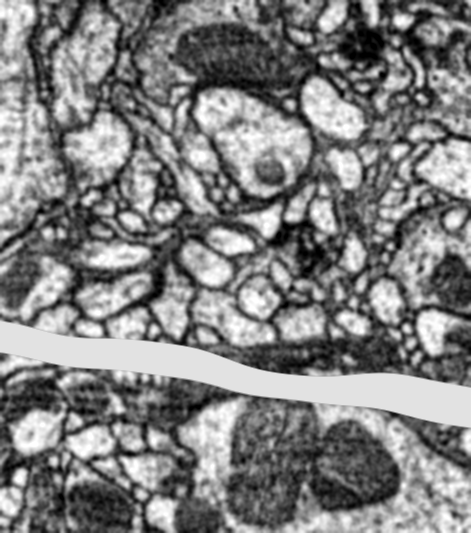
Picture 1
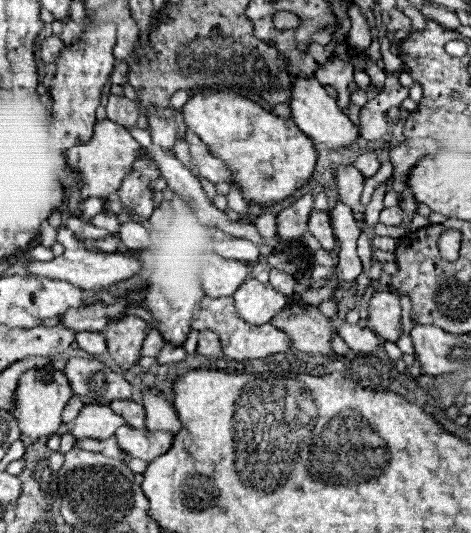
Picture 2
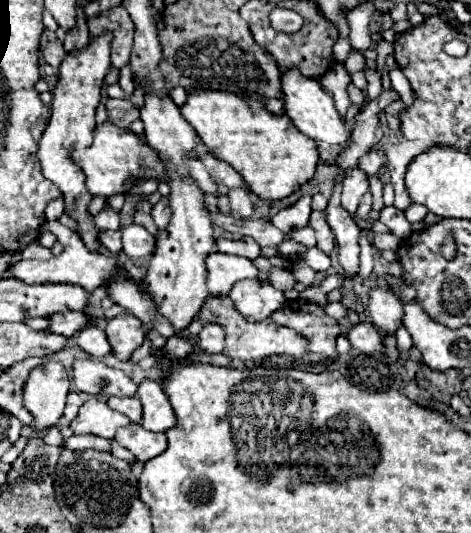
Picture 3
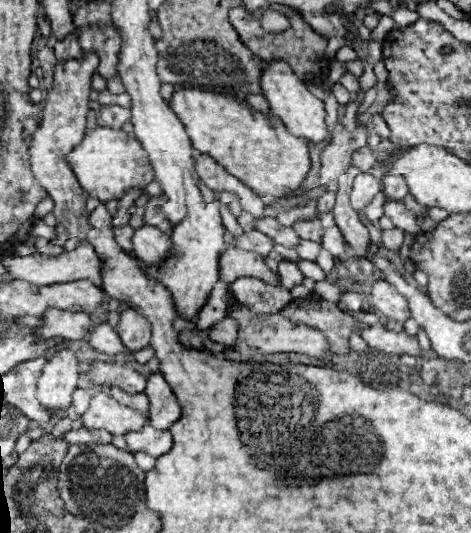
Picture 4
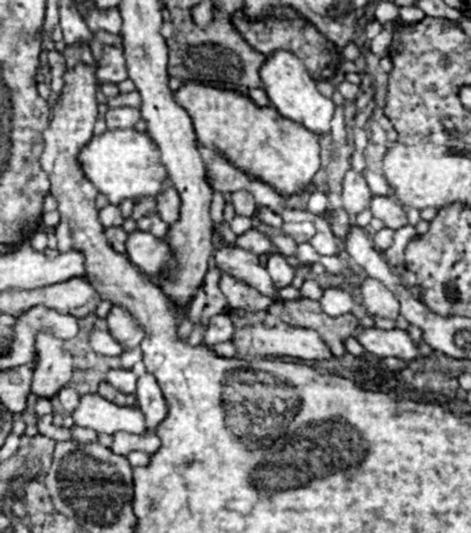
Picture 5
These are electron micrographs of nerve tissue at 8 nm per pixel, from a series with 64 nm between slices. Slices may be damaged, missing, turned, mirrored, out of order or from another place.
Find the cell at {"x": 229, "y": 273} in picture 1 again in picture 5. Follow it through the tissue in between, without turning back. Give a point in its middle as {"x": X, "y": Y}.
{"x": 246, "y": 267}

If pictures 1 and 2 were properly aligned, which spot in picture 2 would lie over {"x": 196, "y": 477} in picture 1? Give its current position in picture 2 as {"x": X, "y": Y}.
{"x": 199, "y": 451}

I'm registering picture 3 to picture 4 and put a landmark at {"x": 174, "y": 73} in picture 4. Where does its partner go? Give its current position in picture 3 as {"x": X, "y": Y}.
{"x": 183, "y": 71}

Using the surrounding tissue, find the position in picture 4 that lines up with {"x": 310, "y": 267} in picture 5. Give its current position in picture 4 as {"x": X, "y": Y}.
{"x": 319, "y": 265}

